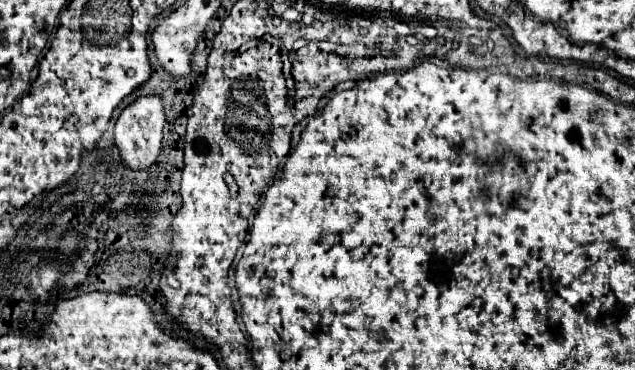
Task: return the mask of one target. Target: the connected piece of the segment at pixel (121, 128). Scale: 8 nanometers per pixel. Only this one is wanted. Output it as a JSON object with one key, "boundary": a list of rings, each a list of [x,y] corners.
{"boundary":[[[141,96],[133,104],[129,104],[121,112],[115,124],[115,146],[119,148],[119,162],[129,170],[151,168],[163,150],[161,146],[163,124],[165,124],[165,114],[163,114],[163,102],[159,96]]]}

